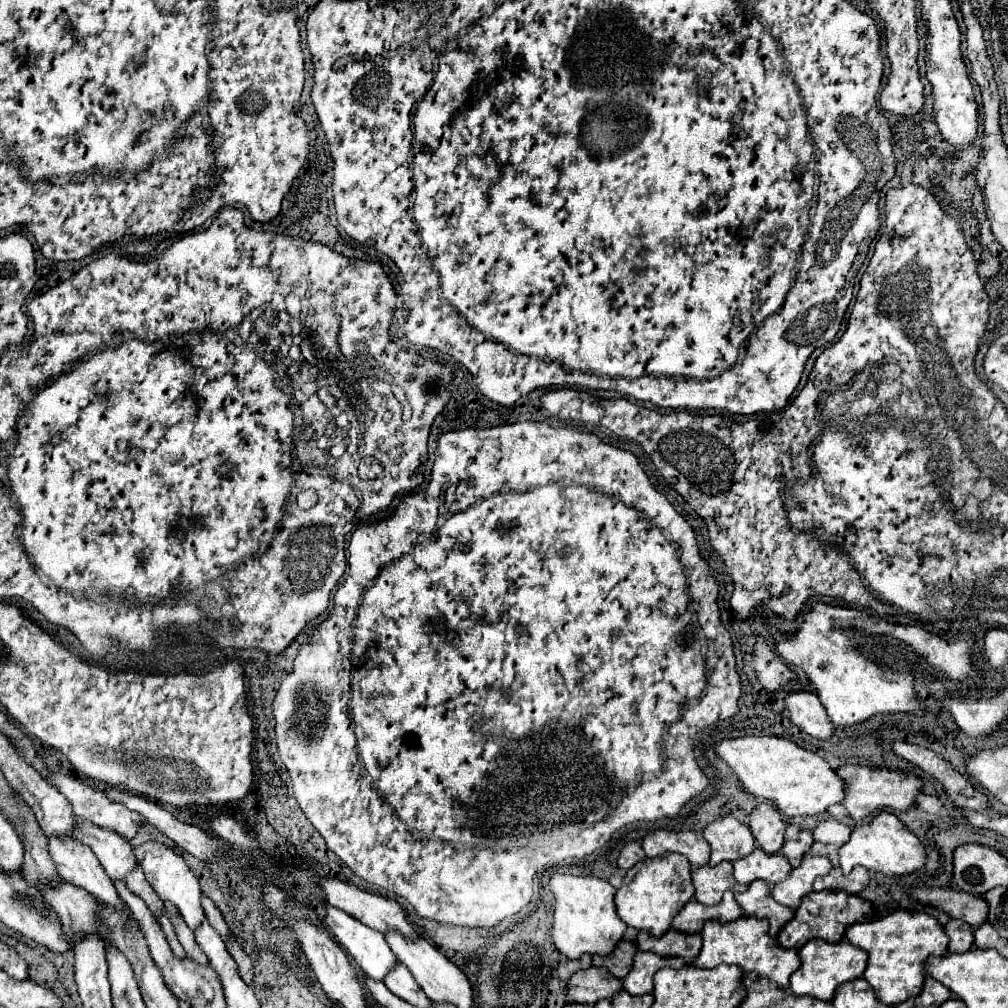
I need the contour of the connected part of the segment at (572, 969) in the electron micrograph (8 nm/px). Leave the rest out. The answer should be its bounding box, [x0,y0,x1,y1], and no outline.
[557,955,591,985]

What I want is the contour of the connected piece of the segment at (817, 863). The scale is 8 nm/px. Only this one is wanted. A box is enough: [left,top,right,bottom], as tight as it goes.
[771,855,833,909]

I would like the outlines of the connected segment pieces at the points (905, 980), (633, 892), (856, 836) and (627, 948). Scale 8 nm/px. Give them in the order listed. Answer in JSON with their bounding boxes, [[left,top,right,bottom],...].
[[845,911,949,1005],[615,853,693,937],[839,811,927,877],[593,941,637,979]]

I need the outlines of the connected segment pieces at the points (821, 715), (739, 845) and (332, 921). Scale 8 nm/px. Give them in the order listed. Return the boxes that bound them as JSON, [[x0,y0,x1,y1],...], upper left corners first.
[[785,691,835,739],[703,815,755,865],[325,905,399,981]]

